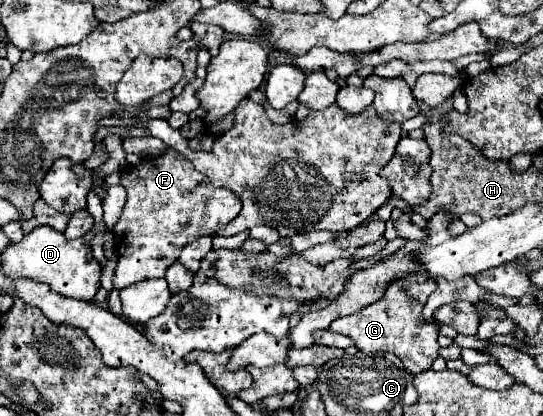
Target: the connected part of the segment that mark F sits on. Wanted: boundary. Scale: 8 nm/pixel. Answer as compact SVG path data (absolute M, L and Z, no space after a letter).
M171 149L161 157L143 161L139 167L123 173L121 183L127 189L127 205L113 227L119 249L119 261L113 275L115 289L125 289L141 279L165 277L167 267L179 257L183 245L201 235L219 233L219 229L241 211L241 201L235 193L223 187L209 187L207 177L199 173L191 161Z

